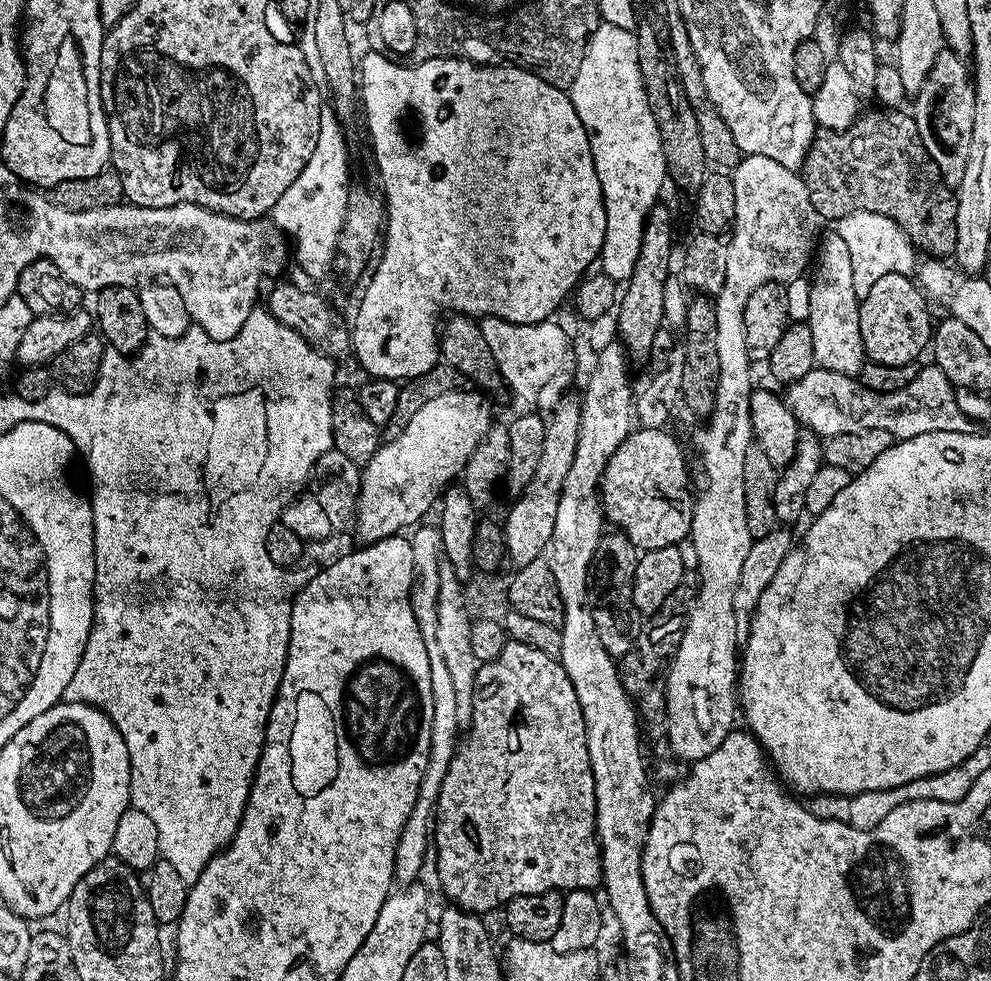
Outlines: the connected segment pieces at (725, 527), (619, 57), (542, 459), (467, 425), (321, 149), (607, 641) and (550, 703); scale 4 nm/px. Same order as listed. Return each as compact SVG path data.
M744 156L740 163L735 168L731 169L730 175L734 182L734 214L736 221L732 223L730 229L730 239L728 240L728 253L726 254L726 282L722 282L722 290L715 296L714 303L716 313L718 314L718 370L720 371L720 381L716 387L716 401L714 402L714 410L711 416L707 417L705 428L700 428L696 432L696 448L700 451L700 468L704 471L704 485L701 486L700 492L695 493L694 503L692 506L692 530L690 533L690 545L696 551L695 567L698 569L700 576L700 589L697 591L695 599L691 601L690 607L686 612L686 619L683 621L682 640L678 644L678 650L672 659L672 665L668 667L668 675L662 685L664 692L664 712L668 715L668 744L672 747L671 755L677 761L688 760L687 762L695 762L706 758L706 754L714 754L714 750L718 750L718 746L722 746L722 742L726 738L726 734L734 731L735 720L738 720L738 640L736 644L736 627L738 621L734 614L734 590L738 590L738 578L742 578L742 565L746 562L746 554L750 554L750 546L753 539L750 534L750 529L746 527L746 494L742 491L742 469L743 461L746 458L746 446L750 446L754 442L750 400L754 383L752 383L752 368L754 361L746 354L746 326L744 325L744 311L746 310L746 302L750 302L750 294L754 294L754 290L758 290L758 286L766 286L773 282L787 282L789 280L799 280L809 271L810 265L814 260L814 249L818 244L818 229L816 223L821 223L822 217L814 210L814 202L810 202L810 194L804 185L803 175L799 171L782 166L778 162L774 162L774 158L766 158L765 156Z
M601 22L588 39L588 49L582 58L582 67L570 89L574 110L578 110L578 118L582 118L582 126L586 126L588 131L594 170L598 170L598 182L602 186L606 210L606 238L602 242L598 268L603 275L617 282L627 282L634 274L634 262L638 262L645 220L649 210L657 205L662 184L668 176L661 136L650 112L650 104L646 101L642 70L638 70L639 45L635 31L622 30L622 26L610 26Z
M566 394L556 407L551 409L546 420L546 438L542 438L542 455L538 458L538 470L534 470L534 478L530 478L530 486L526 486L523 496L502 520L505 536L507 559L513 569L530 566L530 562L541 559L547 553L550 534L554 534L554 521L558 518L558 502L562 494L562 486L566 482L566 470L570 470L570 462L574 462L574 450L578 446L578 430L582 422L580 413L581 397Z
M476 390L464 391L441 394L426 402L426 406L406 422L398 438L381 443L374 458L363 465L354 532L361 536L364 544L419 525L431 508L433 511L444 489L455 481L452 479L463 473L468 459L494 424L492 408L483 400L485 397Z
M321 107L318 143L314 146L314 154L310 154L310 162L306 162L302 174L290 182L286 194L278 198L270 213L276 227L294 241L295 263L297 260L301 270L312 280L320 280L328 271L333 271L338 238L346 222L350 179L348 180L348 144L344 141L344 128L345 125L331 107Z
M612 530L601 535L590 562L588 605L592 607L594 626L598 626L598 638L602 638L602 646L606 646L613 658L625 656L631 650L642 623L638 606L634 606L632 589L637 559L637 548L624 537L623 532Z
M508 642L496 660L491 660L488 663L481 663L476 670L476 695L472 697L472 723L467 729L468 732L463 733L462 739L457 743L456 756L453 757L446 776L442 778L442 786L440 793L434 805L434 856L436 852L436 876L440 879L438 888L447 899L451 901L455 907L463 908L466 912L474 912L477 914L485 914L484 912L492 912L499 909L501 906L508 903L509 900L515 896L522 894L542 894L543 892L554 892L563 890L564 892L572 892L575 888L586 888L589 890L596 890L601 887L602 881L600 879L600 843L596 841L596 795L594 794L594 774L590 766L590 750L588 749L588 739L586 738L586 722L582 718L582 706L578 702L578 694L574 694L574 686L570 682L570 678L566 674L566 670L560 665L559 659L555 656L547 656L542 654L542 650L534 650L525 644L518 644L515 642Z

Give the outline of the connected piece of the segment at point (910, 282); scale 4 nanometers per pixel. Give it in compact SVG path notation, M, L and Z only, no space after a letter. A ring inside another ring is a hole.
M885 274L883 278L878 278L878 282L874 282L874 286L870 289L870 294L860 300L860 314L859 325L862 332L862 346L864 347L864 355L868 360L878 362L882 366L906 366L907 364L915 364L921 358L920 355L925 355L926 349L931 345L932 334L934 331L934 319L928 313L929 301L926 299L923 291L918 287L917 281L912 276L903 276L902 274Z

